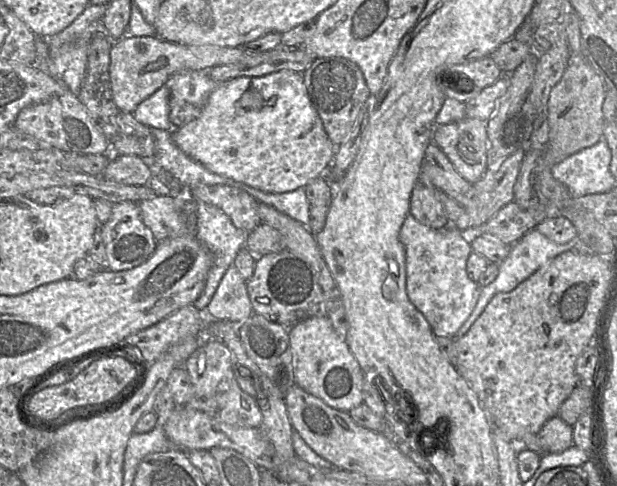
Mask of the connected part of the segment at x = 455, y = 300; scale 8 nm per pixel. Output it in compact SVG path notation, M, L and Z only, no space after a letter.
M410 213L403 222L399 238L405 250L406 293L409 301L429 323L435 336L454 338L478 301L481 288L469 279L466 272L467 259L472 252L470 238L478 231L460 231L455 226L433 229L417 221Z

